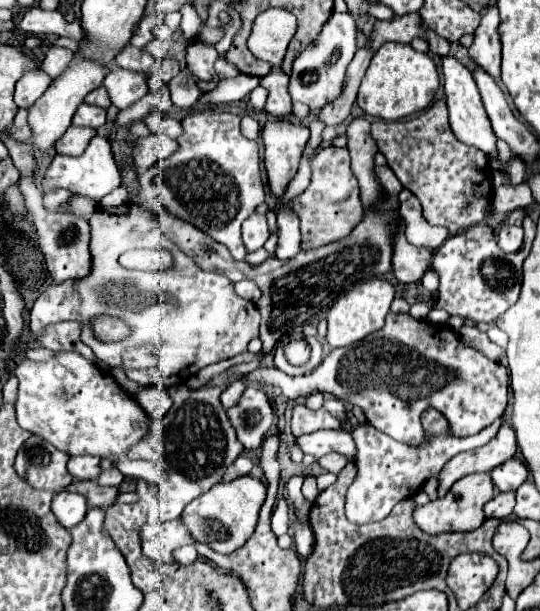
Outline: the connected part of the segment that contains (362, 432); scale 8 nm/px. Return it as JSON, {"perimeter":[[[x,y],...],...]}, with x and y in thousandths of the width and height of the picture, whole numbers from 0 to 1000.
{"perimeter":[[[789,671],[781,678],[781,697],[800,714],[800,723],[793,723],[789,730],[778,730],[778,733],[748,730],[733,720],[722,720],[704,704],[693,704],[693,697],[667,694],[652,707],[656,723],[663,730],[663,750],[659,750],[663,779],[652,789],[652,795],[644,799],[644,812],[641,812],[644,851],[656,858],[681,858],[681,854],[711,851],[741,818],[770,812],[770,805],[781,799],[781,792],[793,782],[811,779],[833,750],[841,750],[852,740],[878,736],[885,730],[904,727],[919,714],[926,694],[930,694],[930,684],[922,684],[922,691],[915,691],[915,694],[907,694],[896,704],[896,710],[881,710],[881,714],[867,714],[867,717],[841,717],[841,714],[826,710],[830,707],[826,684],[811,671]]]}

